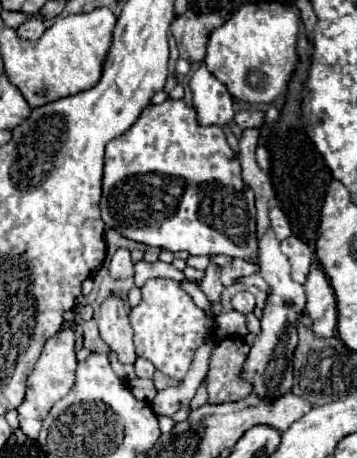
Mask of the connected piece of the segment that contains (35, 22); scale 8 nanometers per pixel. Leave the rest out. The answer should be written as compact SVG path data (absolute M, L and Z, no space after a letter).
M30 17L26 23L22 23L22 25L16 29L16 33L18 33L22 39L30 39L30 41L40 39L44 31L46 31L46 27L44 27L44 23L42 23L40 17Z

